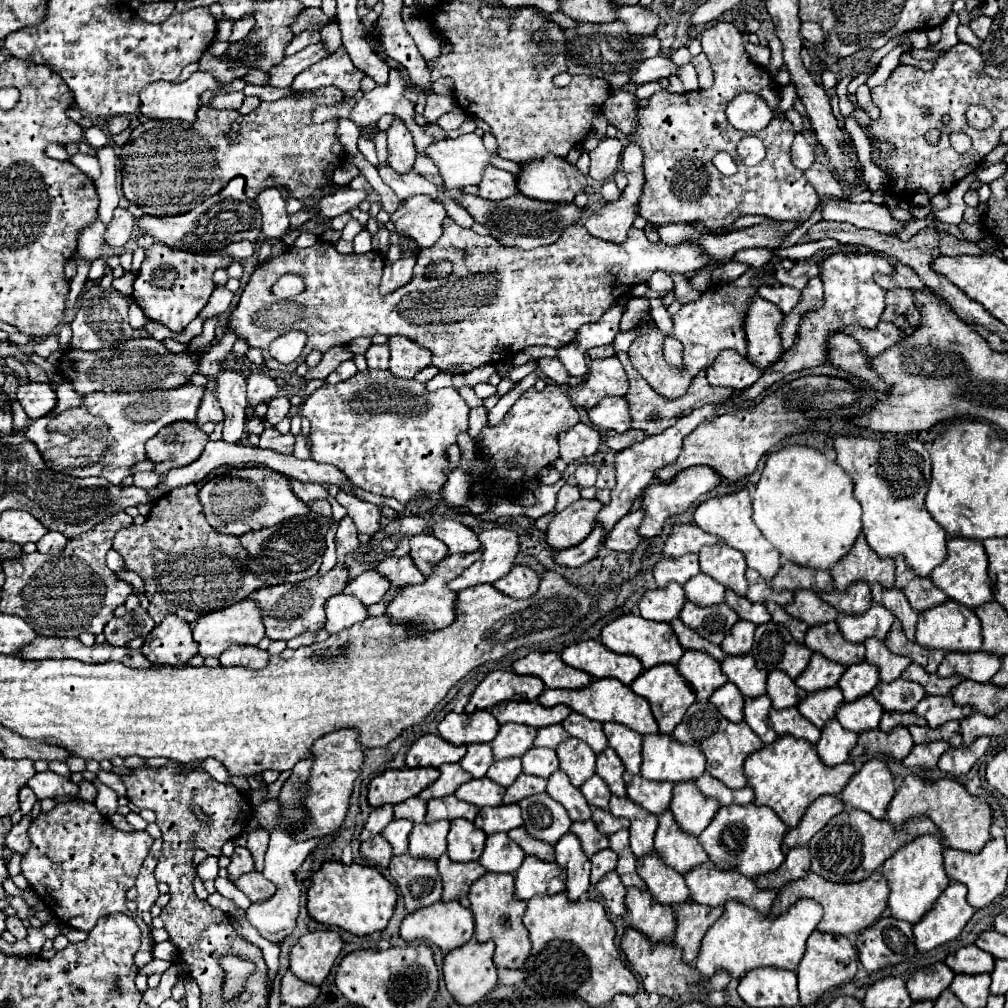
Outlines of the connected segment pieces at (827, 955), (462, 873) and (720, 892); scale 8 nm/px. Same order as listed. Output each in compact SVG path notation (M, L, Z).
M814 930L808 938L806 944L806 954L798 966L798 990L800 990L800 1002L806 1004L814 1004L824 992L854 980L856 972L858 972L858 950L854 944L850 944L850 940L846 936L832 936L832 934L822 934L818 930Z
M446 854L440 856L440 860L436 864L438 864L438 872L442 878L442 886L444 886L442 902L458 900L462 906L468 908L470 906L470 902L468 902L470 884L476 882L478 878L482 878L486 874L486 870L478 862L466 862L466 864L452 862Z
M704 864L704 868L688 872L684 880L690 888L690 900L704 906L724 906L726 902L736 900L758 910L762 916L768 916L776 898L776 892L758 890L754 880L736 876L736 872L716 872L712 864Z

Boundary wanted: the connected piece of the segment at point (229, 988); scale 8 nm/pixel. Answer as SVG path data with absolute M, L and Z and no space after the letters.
M226 956L220 958L222 968L226 970L226 982L224 982L224 998L234 998L238 992L244 990L246 978L254 972L254 964L240 960L238 956Z

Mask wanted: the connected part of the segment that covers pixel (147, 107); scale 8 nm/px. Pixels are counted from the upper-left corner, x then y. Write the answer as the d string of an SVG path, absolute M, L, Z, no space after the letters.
M194 72L188 80L184 82L164 82L164 80L158 80L158 82L152 82L148 84L148 88L144 88L144 92L140 92L140 112L148 118L158 118L158 120L184 120L184 122L190 122L196 120L196 110L200 106L200 96L210 90L210 92L222 92L226 84L218 82L210 72Z

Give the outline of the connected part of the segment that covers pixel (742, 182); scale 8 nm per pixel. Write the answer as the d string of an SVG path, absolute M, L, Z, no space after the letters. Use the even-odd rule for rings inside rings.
M718 22L702 32L702 46L712 62L714 84L708 90L694 90L684 94L670 94L658 90L648 98L646 106L636 110L636 132L628 136L644 152L644 192L638 204L638 214L654 228L664 224L704 224L710 232L732 226L738 218L748 214L760 214L780 222L806 222L818 208L820 198L816 190L804 180L790 160L790 144L794 140L792 124L780 116L756 132L764 146L766 158L756 166L746 166L736 158L736 144L744 138L744 132L736 130L726 118L726 104L740 92L754 92L766 100L774 110L778 106L778 90L772 76L750 62L744 52L742 34L730 22ZM718 152L734 156L738 172L724 176L712 164Z

